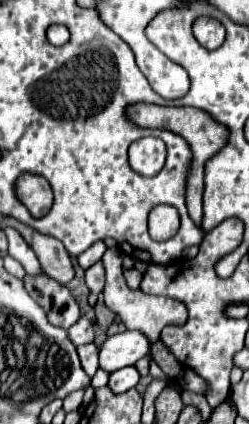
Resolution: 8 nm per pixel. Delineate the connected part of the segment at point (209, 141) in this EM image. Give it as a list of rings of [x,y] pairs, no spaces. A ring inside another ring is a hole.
[[[139,102],[139,104],[131,104],[127,106],[127,118],[139,126],[139,128],[161,128],[161,130],[169,130],[169,132],[175,132],[179,136],[183,136],[191,148],[193,158],[191,158],[191,166],[189,166],[189,182],[187,184],[193,184],[195,188],[189,188],[187,192],[187,206],[199,206],[199,194],[203,194],[203,188],[199,184],[195,184],[197,180],[191,178],[191,176],[197,176],[197,172],[203,172],[203,164],[205,160],[215,154],[215,150],[223,148],[223,142],[227,142],[227,132],[223,130],[223,126],[219,126],[217,122],[211,122],[211,118],[205,118],[207,114],[203,114],[201,110],[195,110],[195,108],[163,108],[163,106],[155,106],[155,104],[145,104],[145,102]],[[197,152],[203,152],[203,158],[197,156]]]

